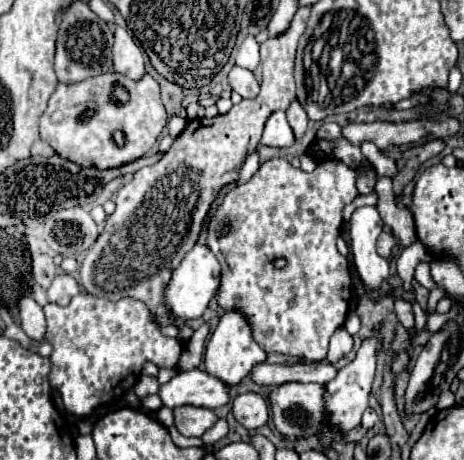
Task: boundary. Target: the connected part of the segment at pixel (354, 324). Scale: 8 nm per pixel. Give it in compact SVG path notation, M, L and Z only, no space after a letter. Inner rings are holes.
M356 303L352 305L352 309L350 309L350 313L348 313L348 319L346 319L346 325L344 325L344 327L348 329L350 335L356 335L356 333L358 333L358 329L360 329L360 317L358 317L358 313L356 313Z

